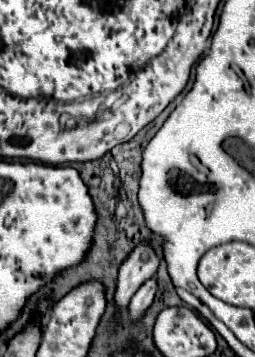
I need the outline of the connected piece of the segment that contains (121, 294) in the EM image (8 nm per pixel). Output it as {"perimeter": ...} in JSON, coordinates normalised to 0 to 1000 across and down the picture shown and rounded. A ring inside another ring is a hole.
{"perimeter":[[[549,678],[502,723],[471,745],[463,773],[463,807],[455,807],[455,852],[471,863],[494,863],[525,818],[565,796],[580,779],[612,768],[627,745],[627,723],[612,700],[588,689],[588,678]]]}

